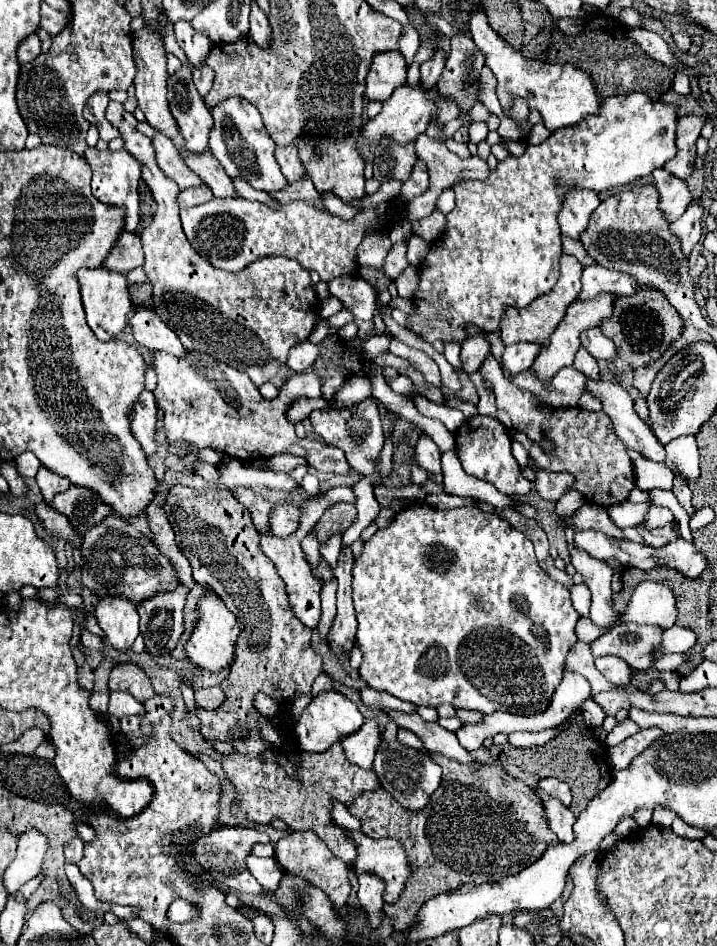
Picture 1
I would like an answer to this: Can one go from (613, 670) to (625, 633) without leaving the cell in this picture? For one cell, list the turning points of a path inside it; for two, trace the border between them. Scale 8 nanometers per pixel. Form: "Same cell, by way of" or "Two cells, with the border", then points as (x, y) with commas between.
Two cells, with the border (595, 659), (611, 655), (619, 656), (619, 659), (625, 660), (631, 666), (631, 669)

